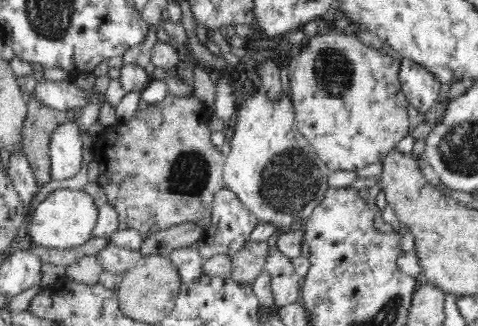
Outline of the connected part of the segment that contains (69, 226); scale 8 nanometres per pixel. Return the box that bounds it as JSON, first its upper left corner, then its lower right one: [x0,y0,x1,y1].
[30,189,99,248]

